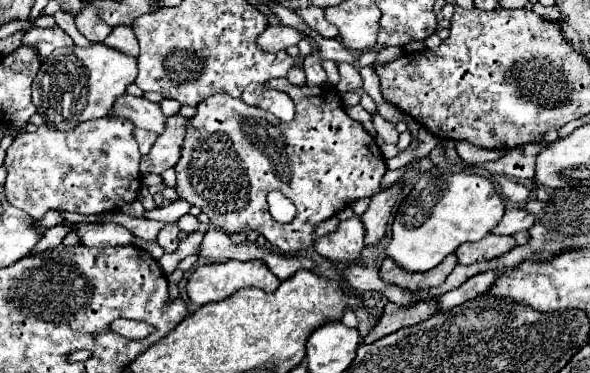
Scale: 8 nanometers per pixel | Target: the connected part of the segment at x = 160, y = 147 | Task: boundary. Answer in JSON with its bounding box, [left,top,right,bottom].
[141,116,189,174]

